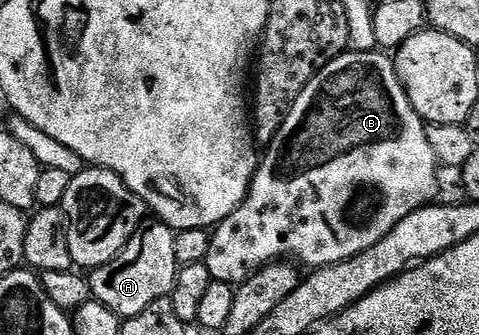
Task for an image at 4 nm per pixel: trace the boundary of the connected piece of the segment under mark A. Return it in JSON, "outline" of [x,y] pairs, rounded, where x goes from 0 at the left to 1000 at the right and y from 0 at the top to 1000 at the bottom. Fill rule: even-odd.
{"outline":[[[330,654],[292,672],[269,725],[261,725],[257,746],[234,779],[213,791],[209,803],[188,806],[190,887],[228,916],[228,928],[236,928],[253,952],[263,952],[303,928],[311,904],[351,884],[365,857],[365,827],[378,800],[361,749],[365,701],[367,687],[355,684]]]}

